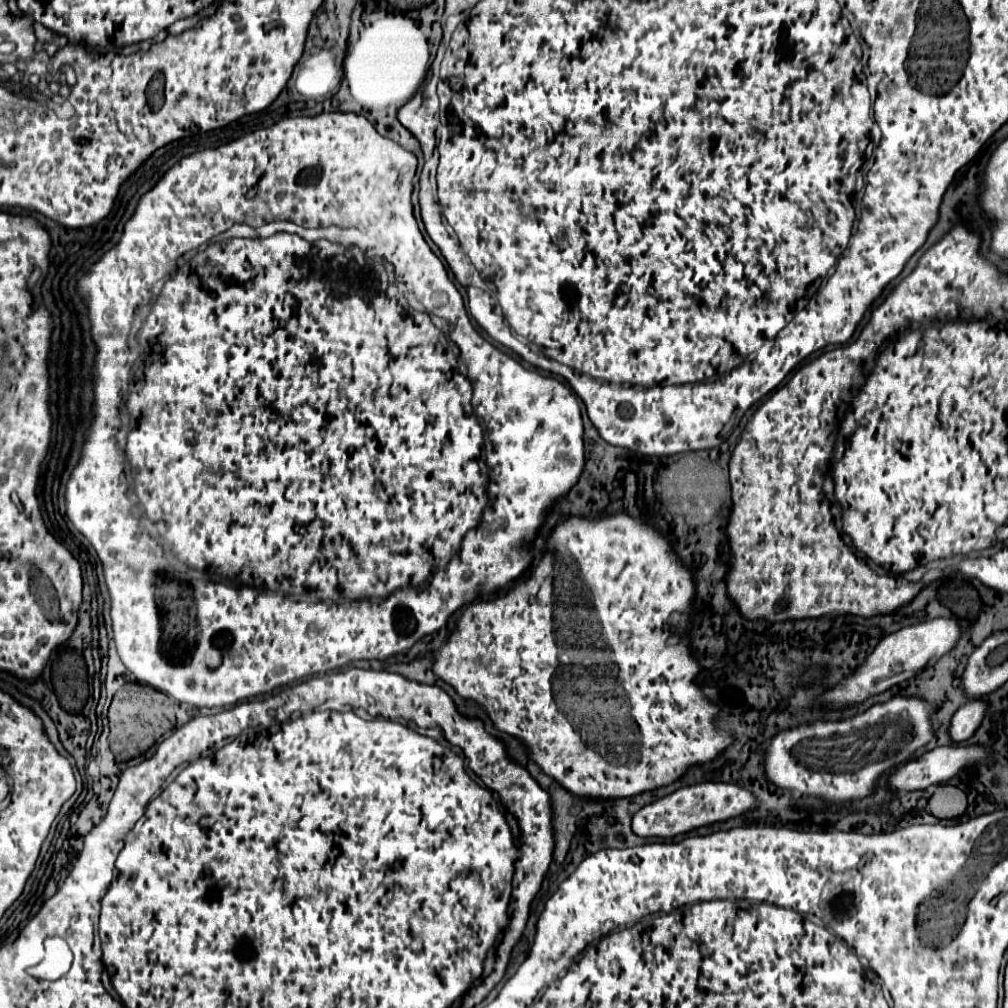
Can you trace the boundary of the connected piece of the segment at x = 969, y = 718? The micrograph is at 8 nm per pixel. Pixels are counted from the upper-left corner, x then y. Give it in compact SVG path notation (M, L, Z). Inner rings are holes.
M973 700L969 704L963 704L951 718L951 726L947 730L949 738L953 744L957 742L963 742L963 740L969 740L975 730L979 728L985 712L987 712L989 704L983 702L983 700Z

